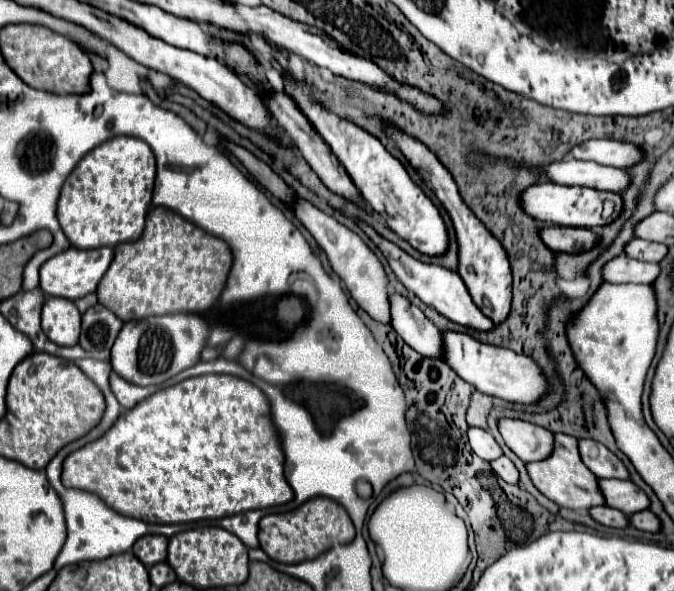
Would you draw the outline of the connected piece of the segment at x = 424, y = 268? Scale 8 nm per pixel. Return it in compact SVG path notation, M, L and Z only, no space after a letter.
M355 219L355 223L363 229L363 233L381 249L381 253L385 255L389 267L393 269L395 277L407 287L407 291L415 293L425 305L431 305L435 307L441 315L445 315L447 319L459 323L459 325L465 325L465 327L473 327L473 329L481 329L481 331L487 331L493 327L493 321L487 319L479 309L477 305L471 301L471 295L463 283L463 279L459 277L459 273L447 269L447 267L441 267L441 265L433 265L433 263L423 263L423 261L417 261L415 257L411 257L409 253L405 253L401 247L397 247L395 243L391 243L389 239L383 239L371 225L367 225L365 221L361 219Z

